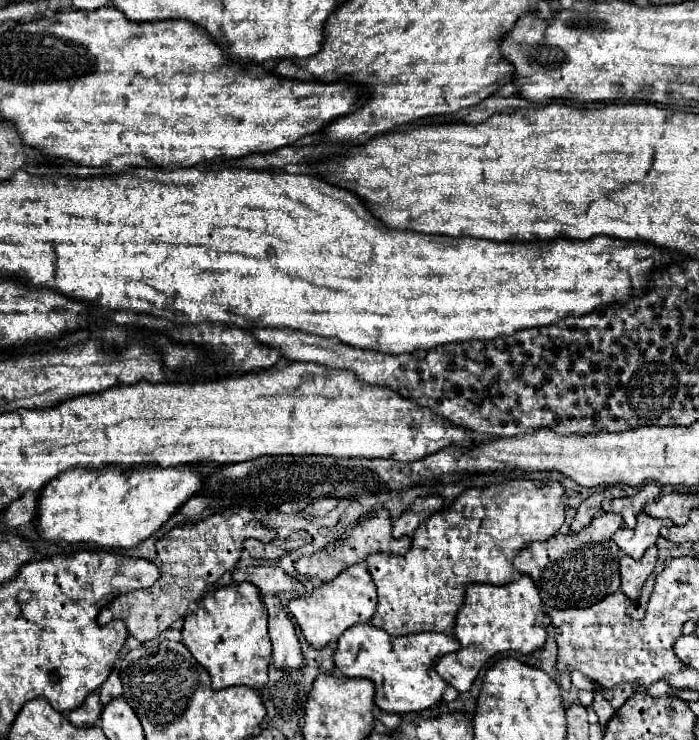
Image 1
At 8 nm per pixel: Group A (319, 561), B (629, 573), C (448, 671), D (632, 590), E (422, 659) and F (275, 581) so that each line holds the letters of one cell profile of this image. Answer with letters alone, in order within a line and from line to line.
A
B D
C
E
F

